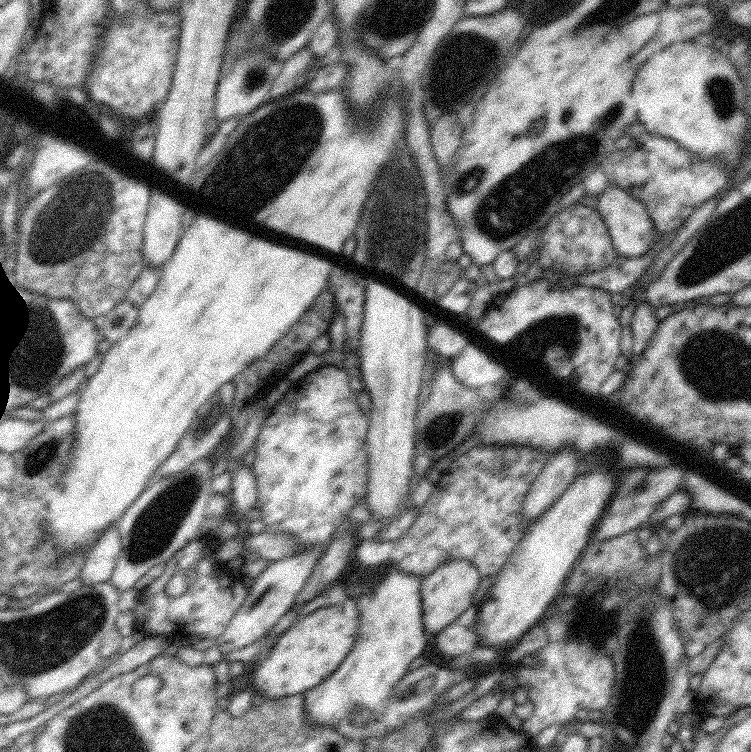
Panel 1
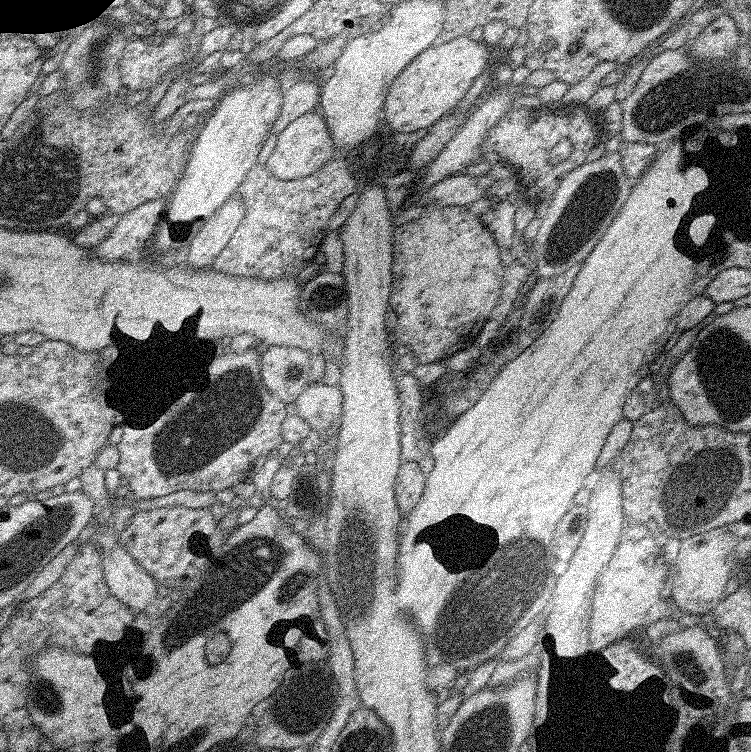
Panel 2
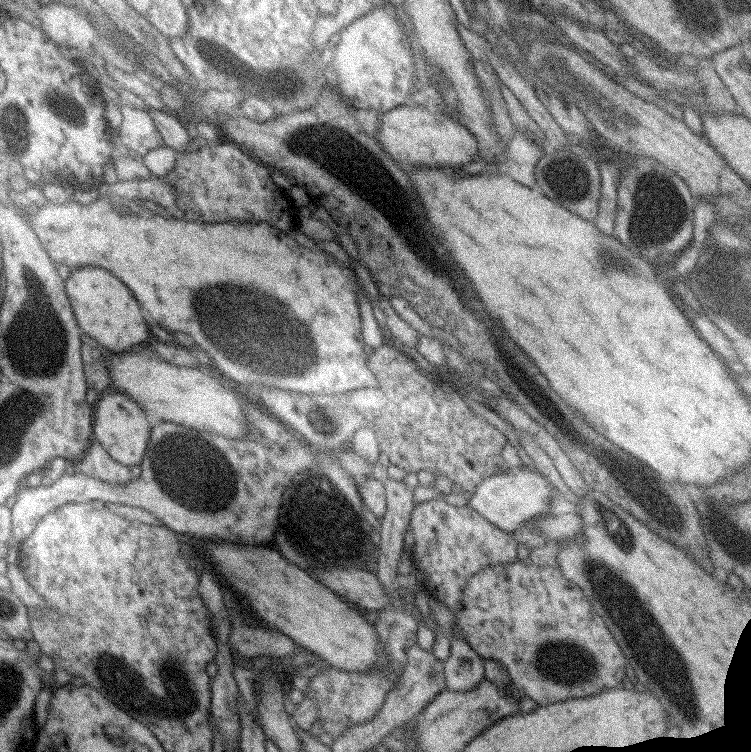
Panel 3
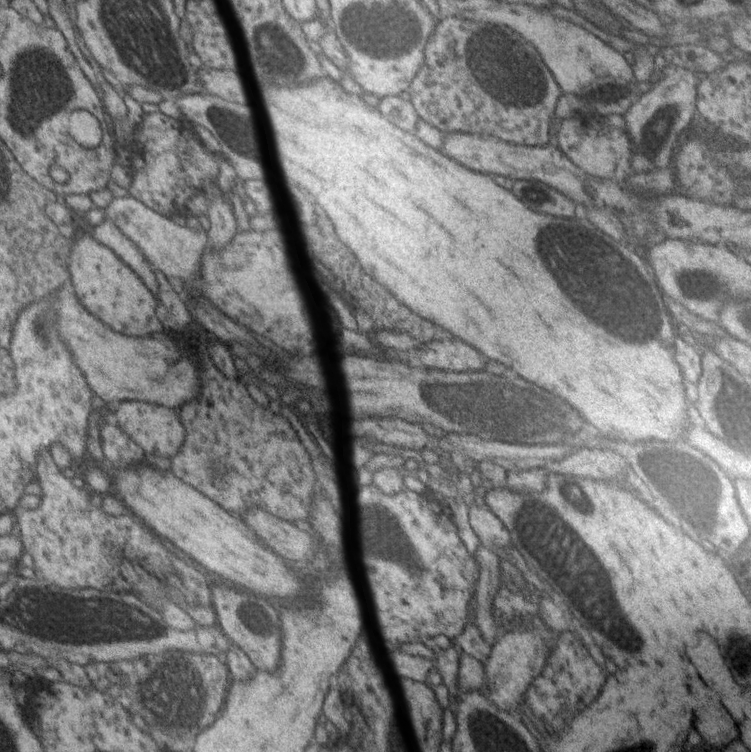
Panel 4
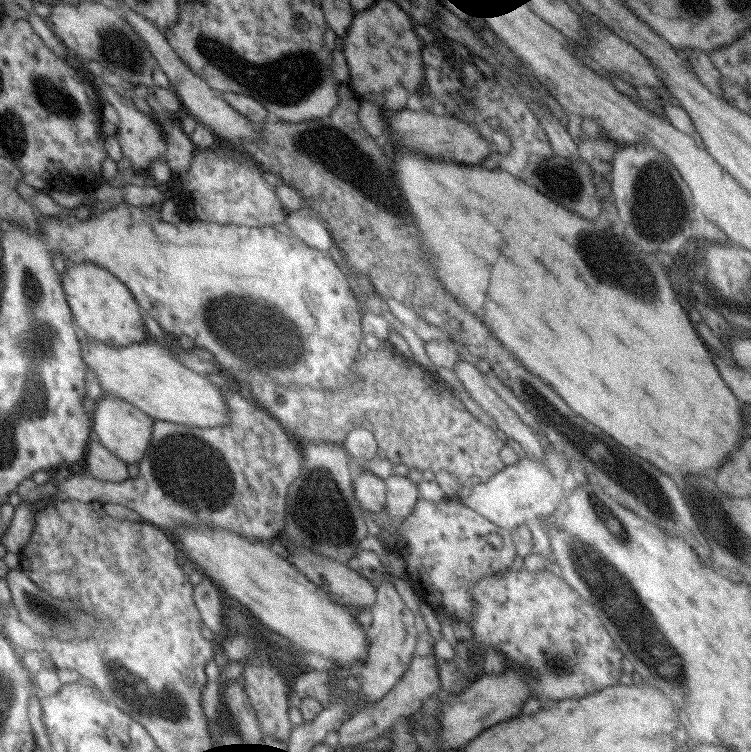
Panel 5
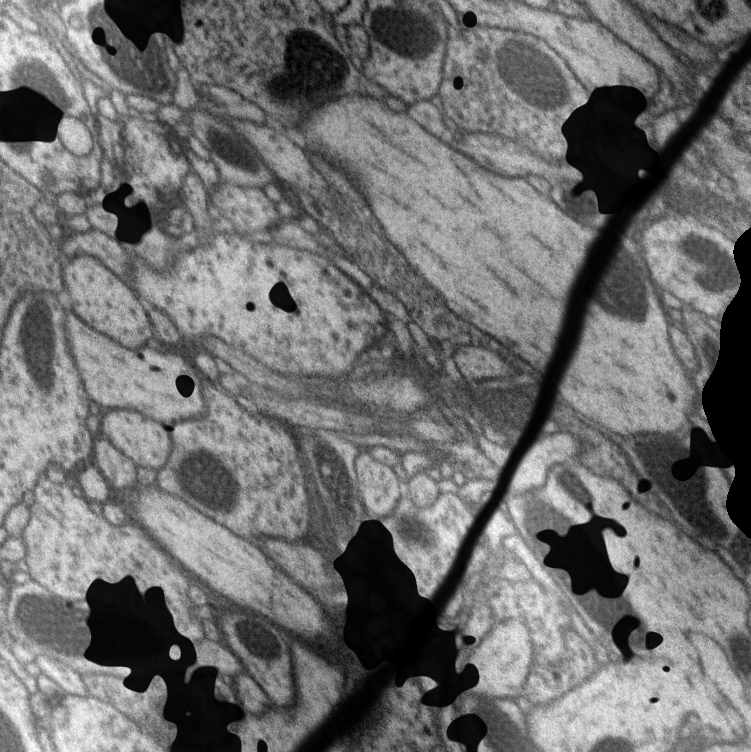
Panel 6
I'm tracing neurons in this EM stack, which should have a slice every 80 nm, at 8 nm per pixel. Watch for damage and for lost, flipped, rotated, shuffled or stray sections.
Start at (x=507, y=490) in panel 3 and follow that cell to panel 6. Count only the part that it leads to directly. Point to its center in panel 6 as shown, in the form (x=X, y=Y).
(x=524, y=470)

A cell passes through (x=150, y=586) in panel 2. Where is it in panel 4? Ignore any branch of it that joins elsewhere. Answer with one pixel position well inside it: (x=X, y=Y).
(x=517, y=658)

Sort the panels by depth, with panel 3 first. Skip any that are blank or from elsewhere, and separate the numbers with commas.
3, 5, 6, 4, 1, 2

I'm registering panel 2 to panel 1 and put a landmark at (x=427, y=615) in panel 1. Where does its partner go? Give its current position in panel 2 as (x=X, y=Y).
(x=319, y=125)

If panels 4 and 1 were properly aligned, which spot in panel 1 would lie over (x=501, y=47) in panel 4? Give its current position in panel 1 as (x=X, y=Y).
(x=52, y=226)

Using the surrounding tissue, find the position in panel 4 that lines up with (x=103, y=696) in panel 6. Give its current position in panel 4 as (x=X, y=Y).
(x=100, y=681)

